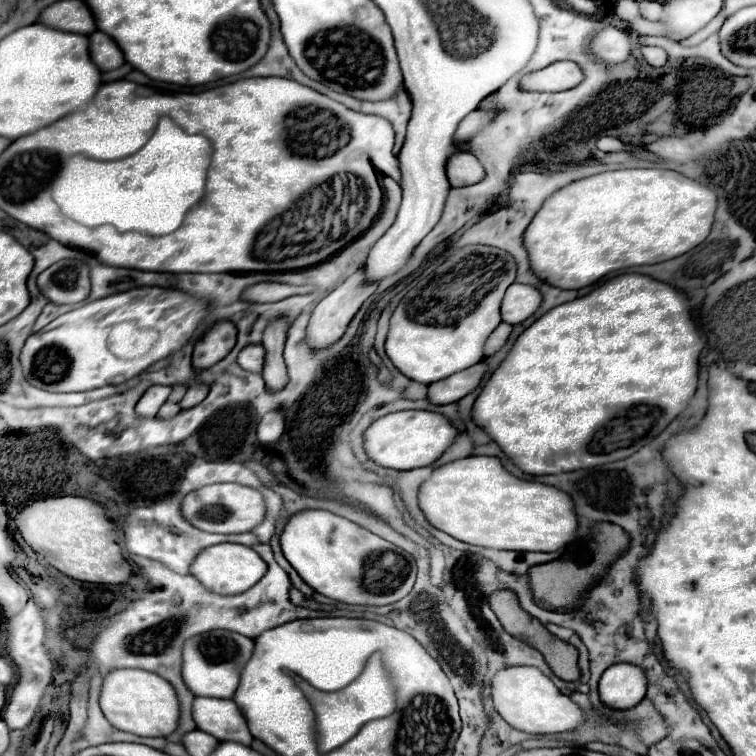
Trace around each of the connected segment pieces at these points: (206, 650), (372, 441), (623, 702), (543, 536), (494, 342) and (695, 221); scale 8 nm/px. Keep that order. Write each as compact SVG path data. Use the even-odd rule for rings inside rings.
M211 630L199 634L183 644L183 664L181 676L185 686L195 696L211 696L211 698L233 698L235 688L239 684L239 674L247 660L253 654L253 640L229 630ZM217 690L217 692L203 692Z
M403 410L375 420L363 434L363 448L367 456L379 466L395 470L413 470L433 464L453 444L457 434L459 432L443 414L425 410Z
M615 664L609 666L599 680L599 696L607 708L629 710L645 698L647 678L639 666Z
M467 456L433 470L429 484L419 488L419 508L429 524L449 536L497 550L517 552L555 552L563 550L573 538L577 516L571 498L559 488L529 482L509 474L499 458Z
M501 322L501 324L491 332L491 336L489 336L487 342L485 342L485 356L495 354L495 352L505 344L505 340L509 338L509 334L511 334L511 324Z
M611 170L575 180L565 188L553 192L525 230L523 246L529 254L531 270L537 278L563 290L579 290L583 286L595 284L611 272L631 266L665 262L689 252L709 236L715 208L717 196L707 186L679 172Z

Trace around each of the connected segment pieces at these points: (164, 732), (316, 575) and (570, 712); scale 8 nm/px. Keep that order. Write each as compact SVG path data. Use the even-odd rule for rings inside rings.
M111 670L101 684L99 706L105 718L117 728L137 736L169 736L177 728L179 700L173 686L147 670Z
M329 510L293 514L281 534L281 548L289 564L315 592L345 604L393 604L407 596L415 584L417 566L413 556Z
M507 666L501 668L493 678L491 678L491 700L493 708L499 712L499 716L513 728L527 732L527 734L557 734L557 732L567 732L585 722L583 710L565 694L559 692L559 688L539 670L533 666Z

